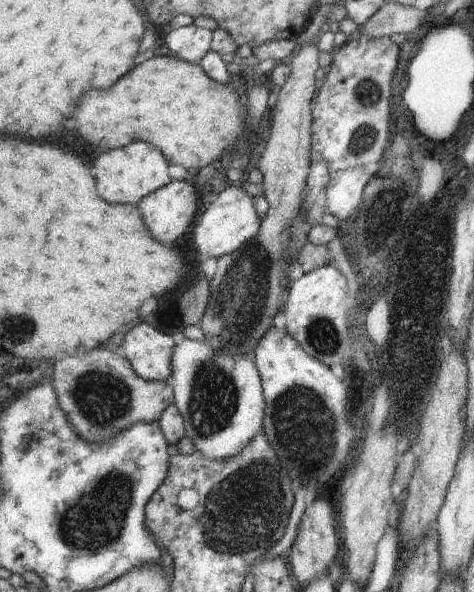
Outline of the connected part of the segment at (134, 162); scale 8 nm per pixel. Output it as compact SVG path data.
M143 141L107 151L101 157L97 157L93 167L97 169L97 193L109 203L137 206L149 193L173 181L169 175L170 166L167 159L157 147Z

